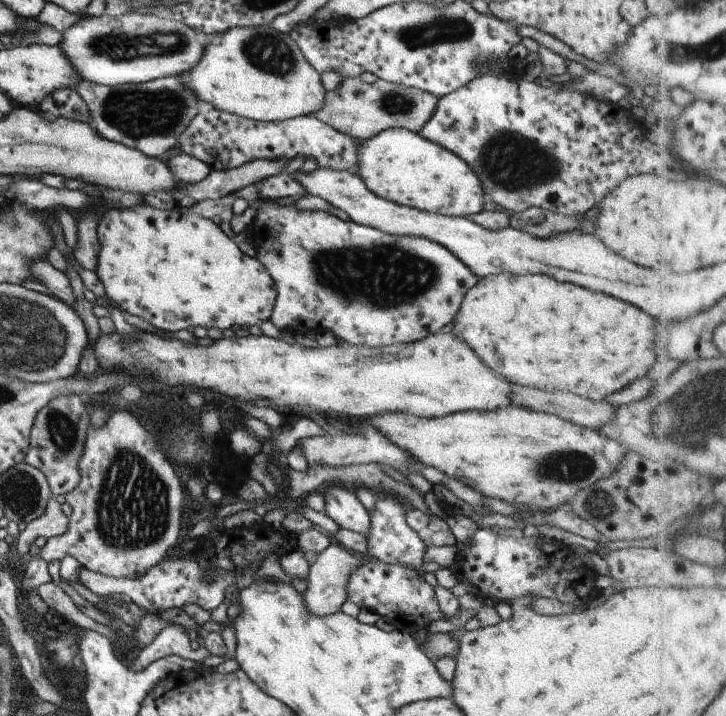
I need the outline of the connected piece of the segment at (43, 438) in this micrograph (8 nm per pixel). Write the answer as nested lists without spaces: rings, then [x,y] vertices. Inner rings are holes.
[[[73,393],[51,397],[35,415],[28,438],[28,449],[23,462],[36,468],[47,481],[50,494],[65,494],[76,487],[80,474],[77,461],[89,430],[88,416],[81,397]]]

